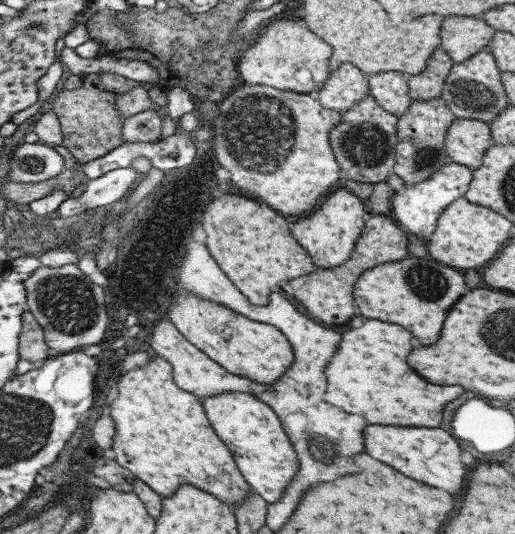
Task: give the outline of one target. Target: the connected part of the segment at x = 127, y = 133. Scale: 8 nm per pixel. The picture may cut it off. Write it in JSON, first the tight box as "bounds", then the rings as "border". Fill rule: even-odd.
{"bounds":[121,110,161,143],"border":[[[153,110],[140,111],[124,119],[121,137],[124,143],[151,142],[159,135],[161,120]]]}

